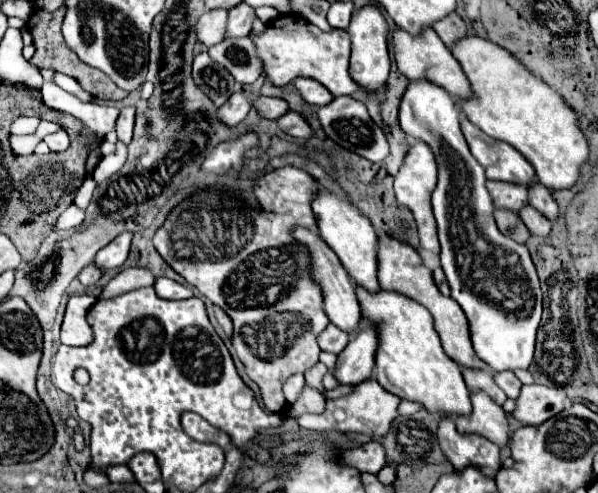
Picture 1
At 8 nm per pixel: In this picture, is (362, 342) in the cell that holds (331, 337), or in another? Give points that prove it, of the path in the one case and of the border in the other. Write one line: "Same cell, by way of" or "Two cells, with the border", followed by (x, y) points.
Two cells, with the border (338, 356), (339, 353), (341, 353), (341, 351), (343, 351), (343, 349), (345, 349), (345, 347), (349, 344), (351, 335)

